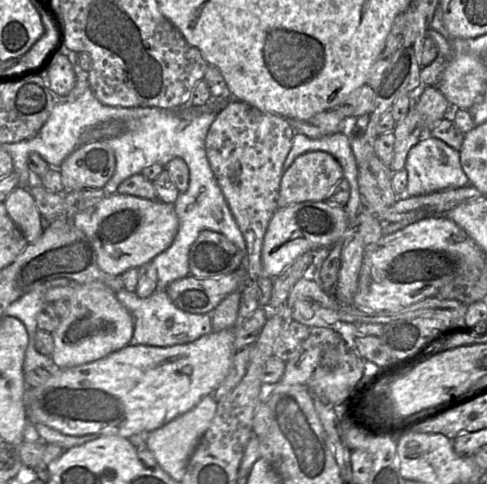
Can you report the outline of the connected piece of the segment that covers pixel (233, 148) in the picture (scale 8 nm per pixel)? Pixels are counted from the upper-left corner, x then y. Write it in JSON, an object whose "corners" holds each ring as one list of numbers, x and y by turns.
{"corners":[[230,100,217,114,205,139,210,167,247,246,247,277,257,283,260,307,267,306,272,294,274,278,264,273,262,246,270,220,278,209,283,164,295,135,289,120,262,112,245,102]]}

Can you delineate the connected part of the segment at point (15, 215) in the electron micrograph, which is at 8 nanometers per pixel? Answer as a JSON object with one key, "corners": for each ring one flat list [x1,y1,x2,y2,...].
{"corners":[[17,187,4,201,10,218,20,229,28,243,33,243,42,236,43,217,37,209,29,189]]}

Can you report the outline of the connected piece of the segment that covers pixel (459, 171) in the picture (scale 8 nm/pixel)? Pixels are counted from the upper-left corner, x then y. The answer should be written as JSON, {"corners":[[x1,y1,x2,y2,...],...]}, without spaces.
{"corners":[[424,135,410,149,404,169,406,169,408,174,406,191,404,193,408,194,409,197,427,195,470,185,470,181,461,167,460,151,453,149,442,140,430,135]]}

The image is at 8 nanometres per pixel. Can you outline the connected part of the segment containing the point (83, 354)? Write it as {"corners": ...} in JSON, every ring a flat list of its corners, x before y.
{"corners":[[92,282,89,284,84,285,75,285,75,292,73,296,69,299,70,308,69,312,66,316,61,318,59,326,56,328,54,332,51,332,54,339,54,350,51,354,51,357,53,359,53,362,55,365,59,368,69,368,74,367,86,363,90,363,96,360,99,360,101,358,104,358,108,356,109,354,116,352,125,346,130,344,131,338,133,336,134,332,134,318,131,315,131,313,127,310,127,308,117,299,116,293,107,285,101,283,101,282]]}

